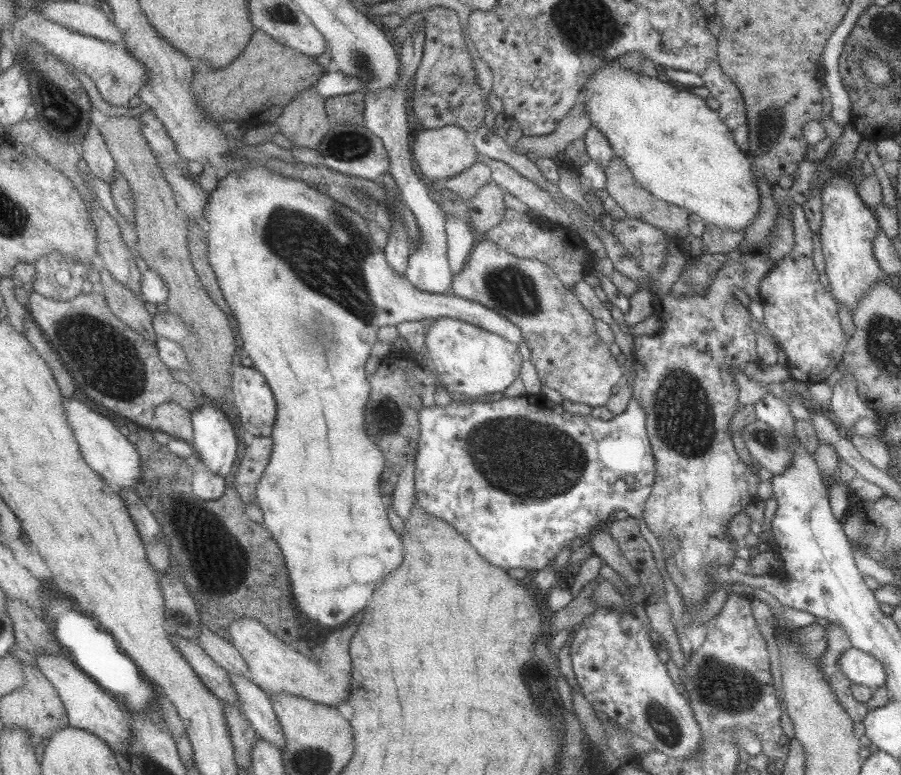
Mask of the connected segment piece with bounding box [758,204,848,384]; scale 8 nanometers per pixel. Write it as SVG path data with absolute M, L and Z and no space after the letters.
M791 205L790 208L793 216L793 248L783 258L775 261L772 270L761 279L758 294L759 302L763 306L762 324L767 328L767 332L774 336L785 353L785 367L788 374L799 384L810 384L825 381L825 378L836 369L836 366L841 362L848 340L845 339L845 334L839 325L837 302L831 296L828 288L817 281L819 276L811 262L812 232L808 228L805 217L803 217L801 205Z

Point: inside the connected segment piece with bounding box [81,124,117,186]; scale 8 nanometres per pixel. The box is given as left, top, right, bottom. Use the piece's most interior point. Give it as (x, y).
(95, 153)

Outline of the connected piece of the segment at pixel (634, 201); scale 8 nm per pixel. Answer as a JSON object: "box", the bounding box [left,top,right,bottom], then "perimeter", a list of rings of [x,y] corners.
{"box":[603,156,689,239],"perimeter":[[[613,156],[611,161],[607,162],[604,168],[606,177],[606,188],[603,194],[607,194],[627,216],[641,220],[641,222],[649,224],[654,228],[661,230],[667,237],[673,239],[681,239],[688,235],[688,215],[689,213],[683,208],[668,204],[654,198],[649,192],[645,191],[634,179],[619,157]]]}

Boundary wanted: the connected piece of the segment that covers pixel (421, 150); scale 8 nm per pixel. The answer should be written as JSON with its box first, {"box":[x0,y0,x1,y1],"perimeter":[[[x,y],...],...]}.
{"box":[411,125,477,183],"perimeter":[[[445,125],[441,128],[419,131],[413,137],[411,155],[415,169],[427,183],[441,178],[449,179],[468,169],[477,160],[471,134],[461,130],[457,125]]]}

